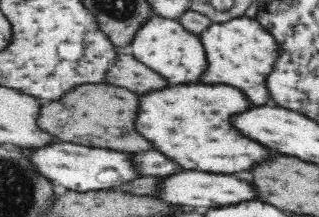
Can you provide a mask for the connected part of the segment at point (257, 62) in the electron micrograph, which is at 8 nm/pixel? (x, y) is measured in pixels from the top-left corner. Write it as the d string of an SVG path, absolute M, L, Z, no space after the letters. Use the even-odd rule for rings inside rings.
M248 16L236 17L224 23L213 23L202 34L202 42L206 46L210 70L202 76L202 82L206 84L230 84L246 92L246 96L256 104L264 106L272 100L272 94L268 90L268 76L272 74L281 57L281 46L277 38L265 29L256 18Z

